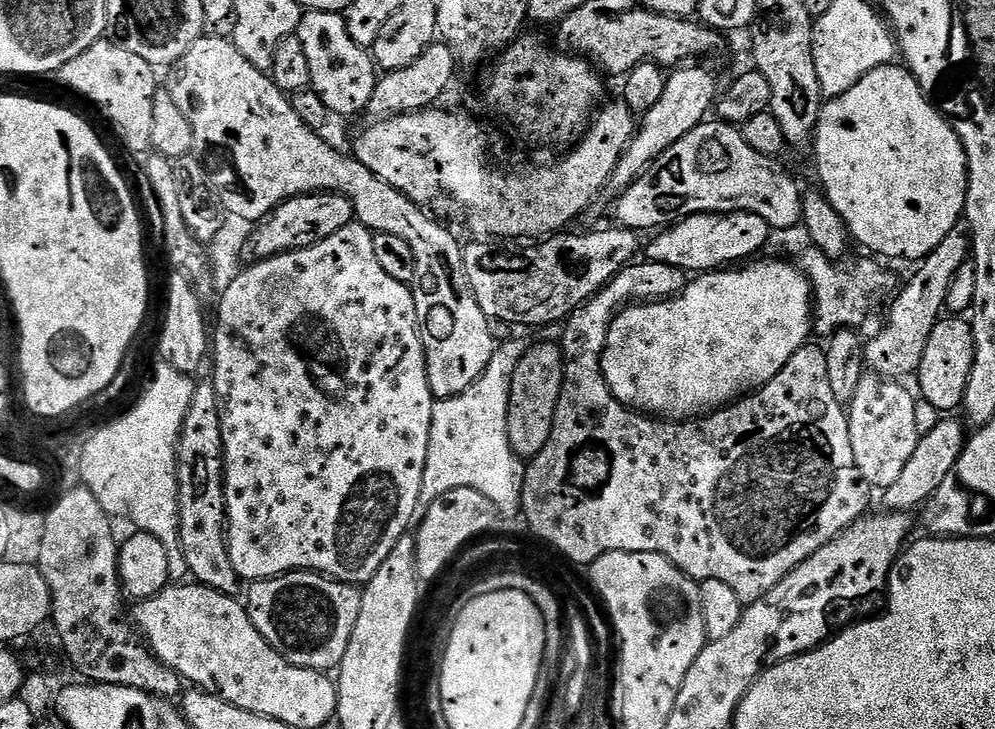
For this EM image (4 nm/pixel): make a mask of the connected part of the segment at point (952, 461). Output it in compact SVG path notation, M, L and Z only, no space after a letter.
M941 418L938 426L930 430L930 434L921 436L918 446L914 446L914 455L911 456L910 462L906 462L906 467L902 469L902 475L889 488L883 489L883 507L887 511L911 513L912 508L919 509L927 505L936 495L938 486L942 486L946 474L954 470L966 443L966 431L964 432L966 424L963 419L960 419L961 421L952 419L956 418Z

